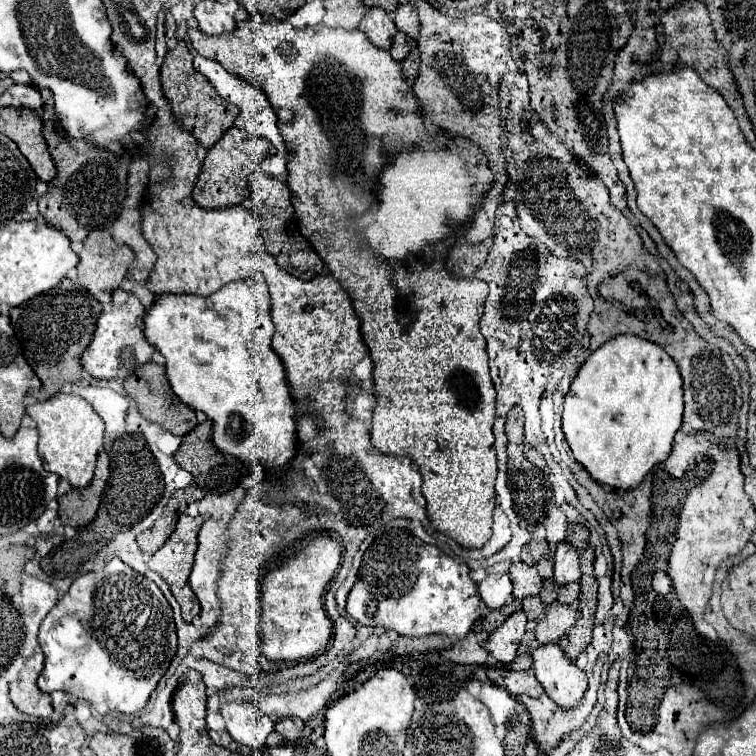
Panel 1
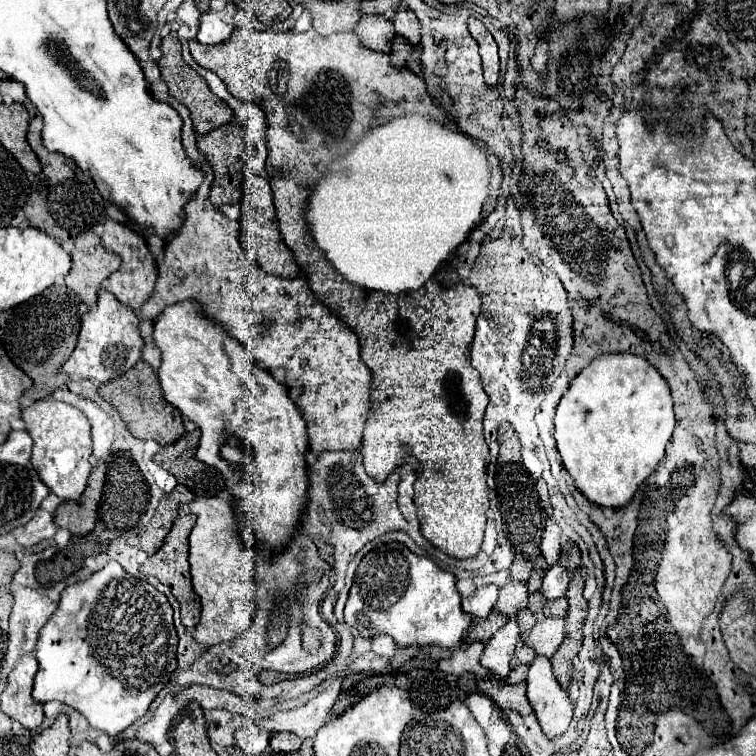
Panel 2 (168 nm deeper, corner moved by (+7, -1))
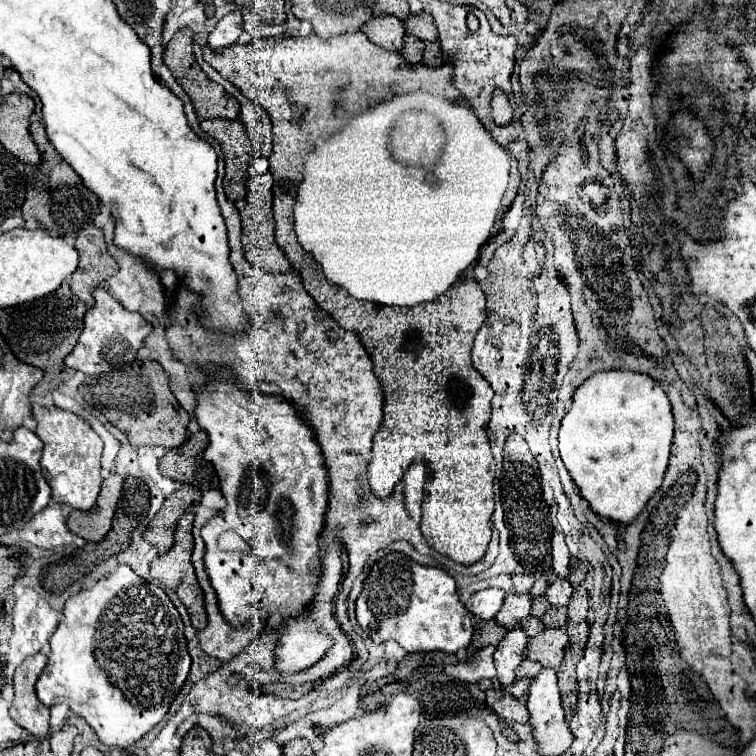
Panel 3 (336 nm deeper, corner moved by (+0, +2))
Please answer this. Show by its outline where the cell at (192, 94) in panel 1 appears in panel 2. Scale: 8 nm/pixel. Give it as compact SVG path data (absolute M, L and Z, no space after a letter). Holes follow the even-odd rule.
M168 33L168 35L162 39L160 49L162 49L162 59L158 61L158 67L160 67L162 79L168 83L168 93L188 107L196 133L198 133L198 135L206 135L206 133L210 133L212 129L218 129L218 127L230 123L230 119L232 119L232 109L230 109L224 101L220 101L218 97L214 97L212 91L208 89L206 81L204 81L194 69L190 69L188 63L182 59L182 55L180 55L180 41L178 41L176 33Z

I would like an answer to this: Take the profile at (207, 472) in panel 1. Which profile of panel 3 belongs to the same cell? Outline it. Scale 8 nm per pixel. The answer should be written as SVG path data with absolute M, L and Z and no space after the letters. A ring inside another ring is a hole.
M203 430L197 434L189 434L179 448L167 450L167 454L159 460L159 472L165 478L191 484L199 490L219 488L215 468L203 458L205 446L207 434Z

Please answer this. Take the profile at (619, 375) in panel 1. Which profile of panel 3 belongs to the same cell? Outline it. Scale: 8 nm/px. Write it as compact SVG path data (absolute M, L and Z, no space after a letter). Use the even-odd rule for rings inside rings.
M607 370L593 374L577 388L573 406L561 422L559 452L565 468L569 470L569 476L577 484L579 494L589 502L591 510L601 518L609 518L619 524L631 524L649 502L649 496L653 496L663 482L671 440L671 404L659 384L649 380L645 374Z

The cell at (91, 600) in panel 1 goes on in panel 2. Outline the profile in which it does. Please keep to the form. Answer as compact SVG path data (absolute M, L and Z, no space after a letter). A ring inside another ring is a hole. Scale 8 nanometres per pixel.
M108 561L104 569L62 591L58 609L40 631L36 643L40 669L34 677L32 697L40 703L58 699L80 711L90 727L116 737L148 711L152 699L168 683L176 669L176 643L178 637L172 621L172 607L166 595L154 585L128 575L120 563Z

